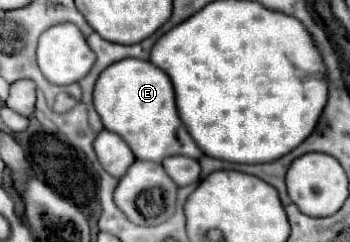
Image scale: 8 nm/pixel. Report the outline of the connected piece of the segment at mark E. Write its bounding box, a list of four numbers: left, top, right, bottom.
[94,58,202,162]

